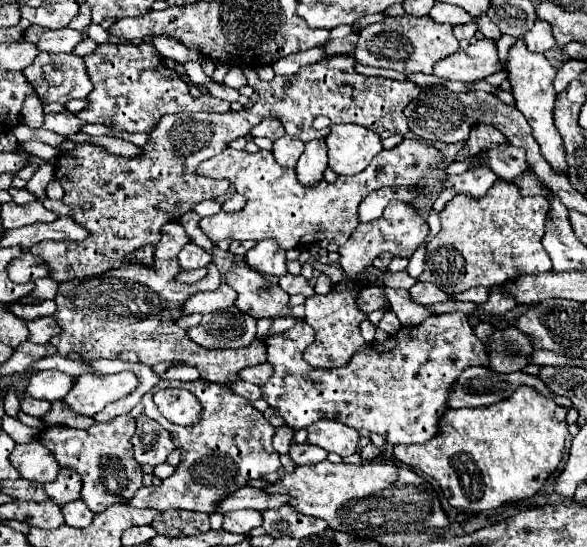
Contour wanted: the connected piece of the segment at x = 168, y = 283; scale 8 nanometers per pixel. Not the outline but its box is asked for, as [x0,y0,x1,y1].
[49,222,267,386]

